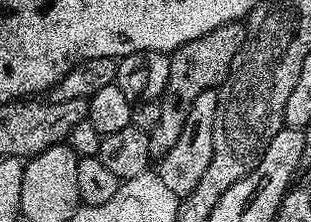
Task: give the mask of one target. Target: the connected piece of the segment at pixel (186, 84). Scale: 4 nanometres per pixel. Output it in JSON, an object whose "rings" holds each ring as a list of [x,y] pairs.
{"rings":[[[237,21],[222,25],[210,33],[202,33],[202,37],[194,37],[194,41],[186,41],[186,45],[171,52],[170,77],[158,100],[162,113],[158,116],[158,125],[154,125],[154,129],[148,132],[153,160],[163,159],[166,153],[170,153],[170,149],[174,149],[178,137],[182,137],[182,125],[186,125],[186,113],[190,113],[190,105],[194,105],[198,93],[216,91],[219,88],[230,73],[230,65],[234,57],[238,57],[245,41],[246,26]]]}

